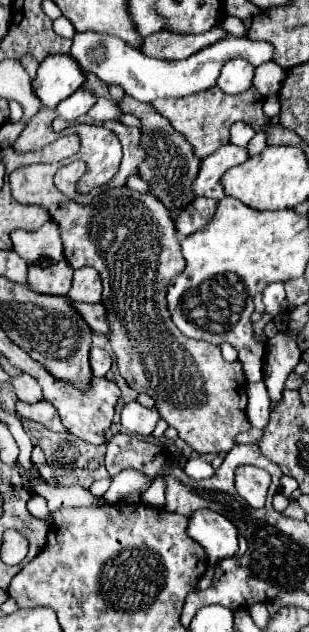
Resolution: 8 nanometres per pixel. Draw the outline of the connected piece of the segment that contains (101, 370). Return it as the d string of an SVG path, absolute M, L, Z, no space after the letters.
M91 348L91 370L95 376L105 376L111 368L111 356L101 348Z

